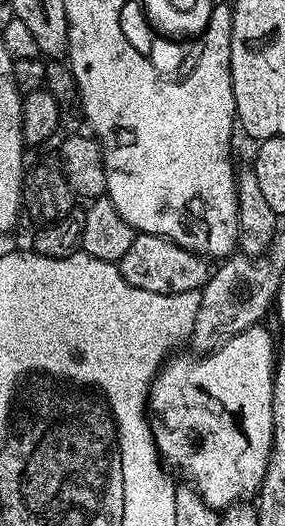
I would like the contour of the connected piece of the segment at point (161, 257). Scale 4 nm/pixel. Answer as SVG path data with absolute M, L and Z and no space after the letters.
M138 233L133 239L131 248L127 248L127 256L121 258L119 265L123 280L127 280L127 284L143 288L143 292L160 294L201 291L211 273L210 259L203 257L202 254L192 254L179 244L154 234Z

